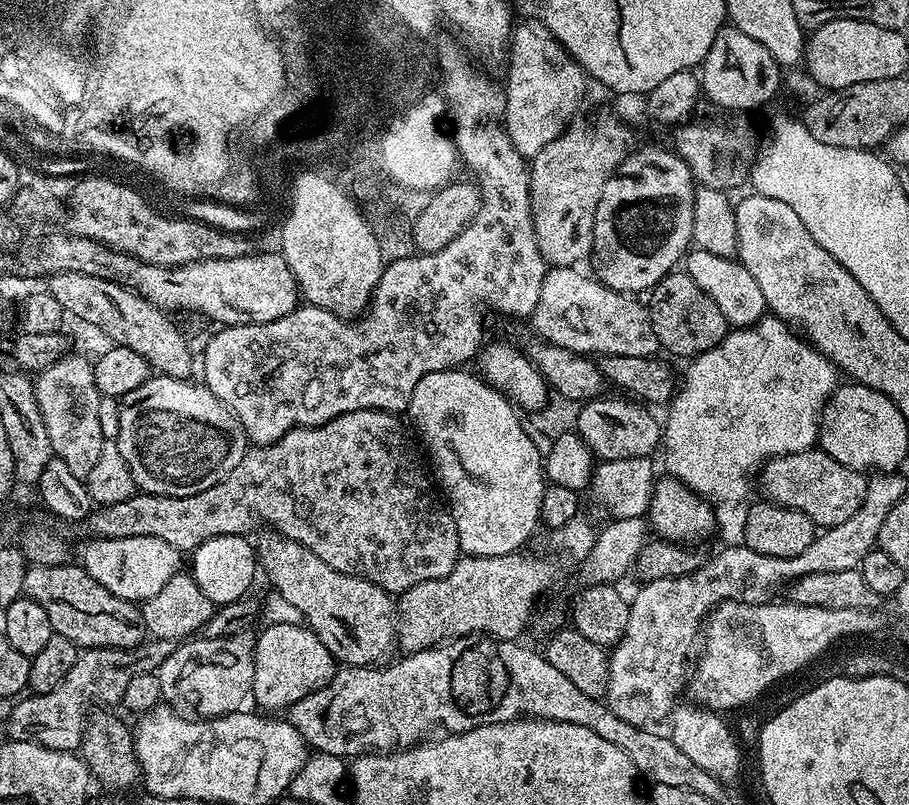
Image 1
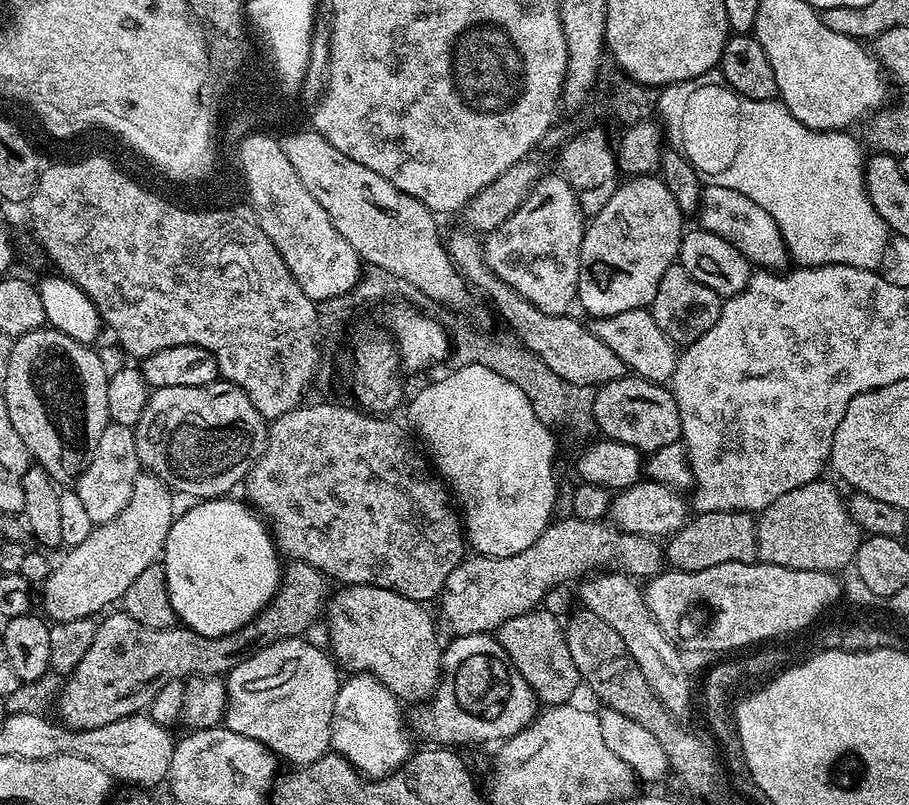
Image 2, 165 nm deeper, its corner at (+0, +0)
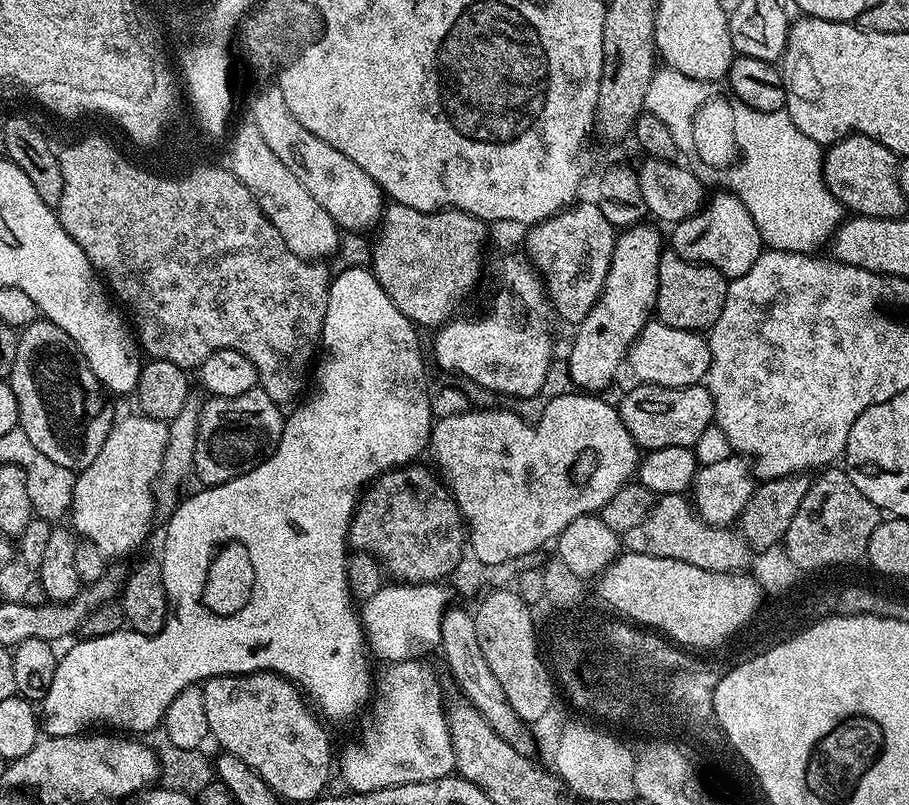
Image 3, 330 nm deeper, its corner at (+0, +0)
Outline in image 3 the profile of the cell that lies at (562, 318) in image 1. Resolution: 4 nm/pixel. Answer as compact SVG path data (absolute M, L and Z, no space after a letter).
M652 318L637 334L632 347L628 349L626 368L637 376L637 381L646 384L657 384L667 388L689 388L691 384L700 384L707 377L708 363L711 360L707 339L701 333L671 328Z

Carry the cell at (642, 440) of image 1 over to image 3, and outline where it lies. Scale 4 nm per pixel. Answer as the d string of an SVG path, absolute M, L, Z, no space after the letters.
M643 382L635 385L618 403L620 420L632 435L632 440L644 450L682 446L692 448L698 442L702 430L713 423L712 396L707 387L691 384L689 388L667 388Z

